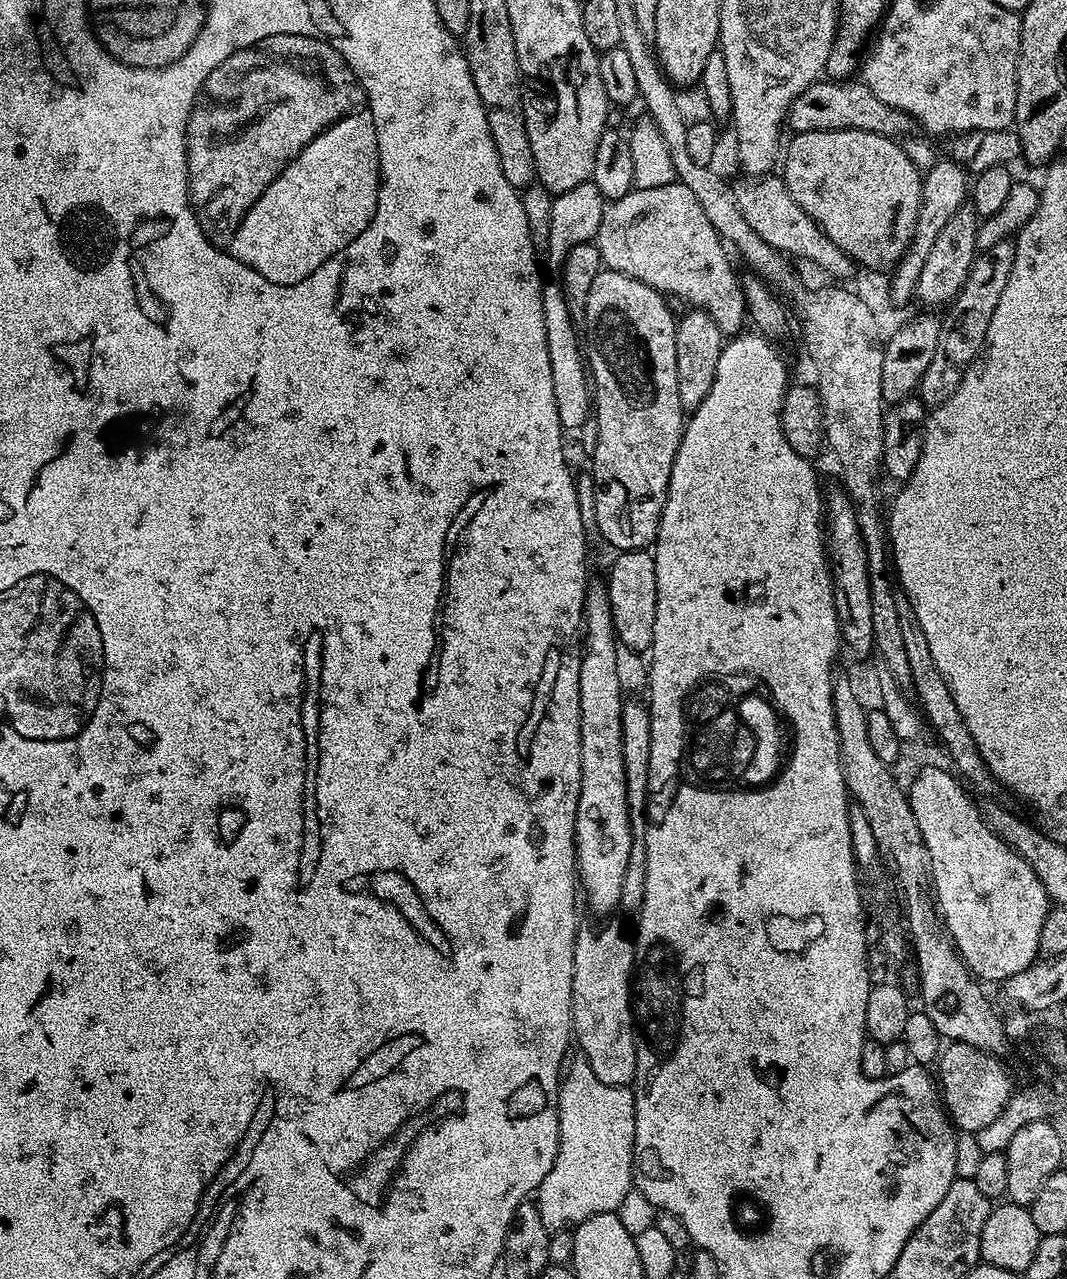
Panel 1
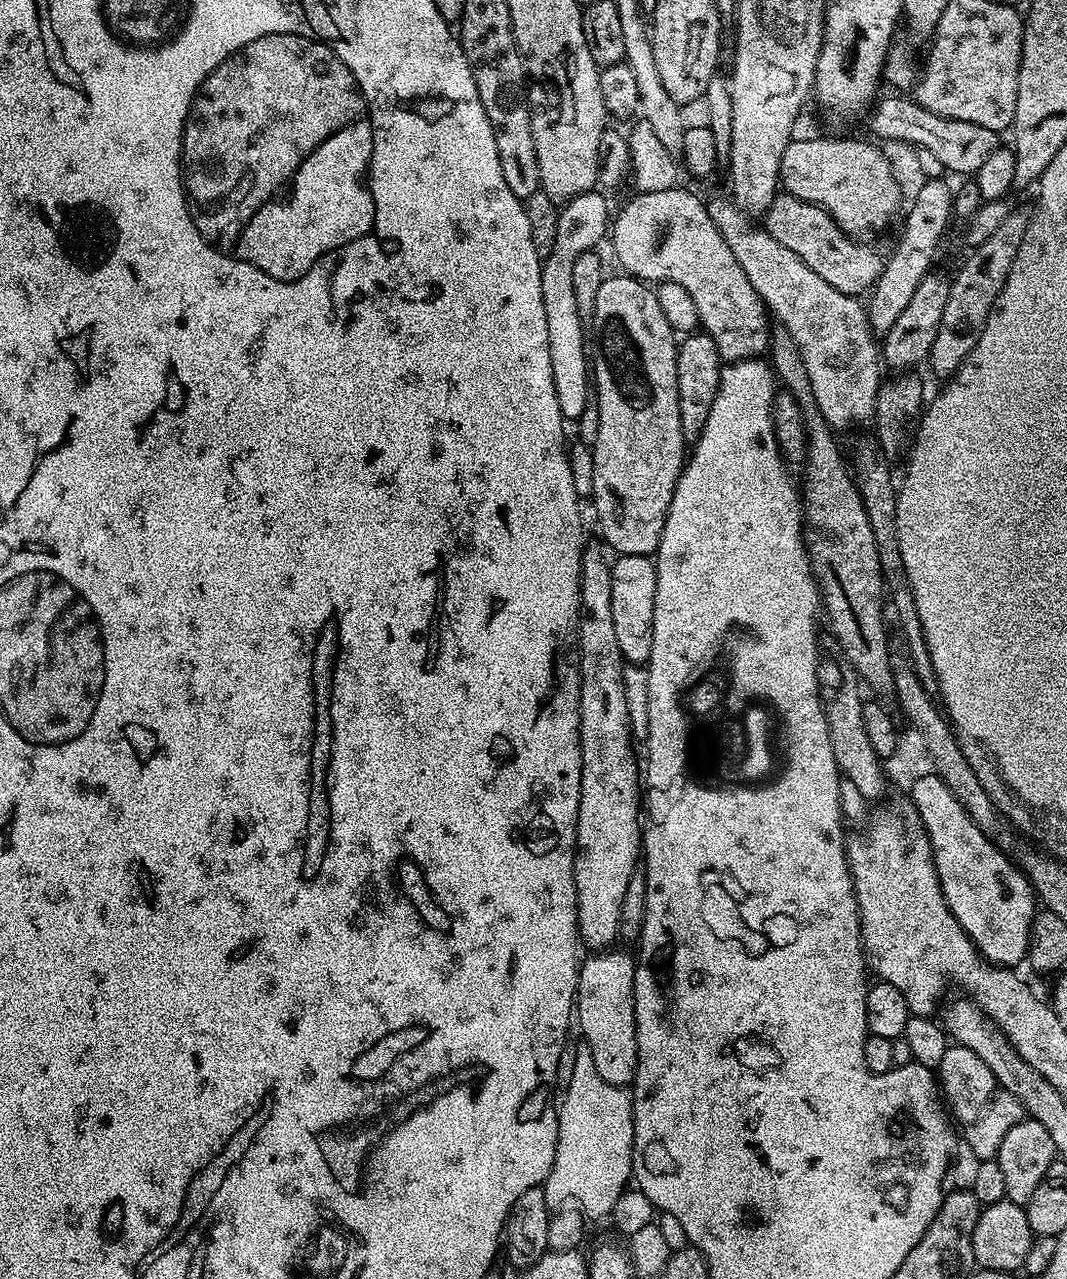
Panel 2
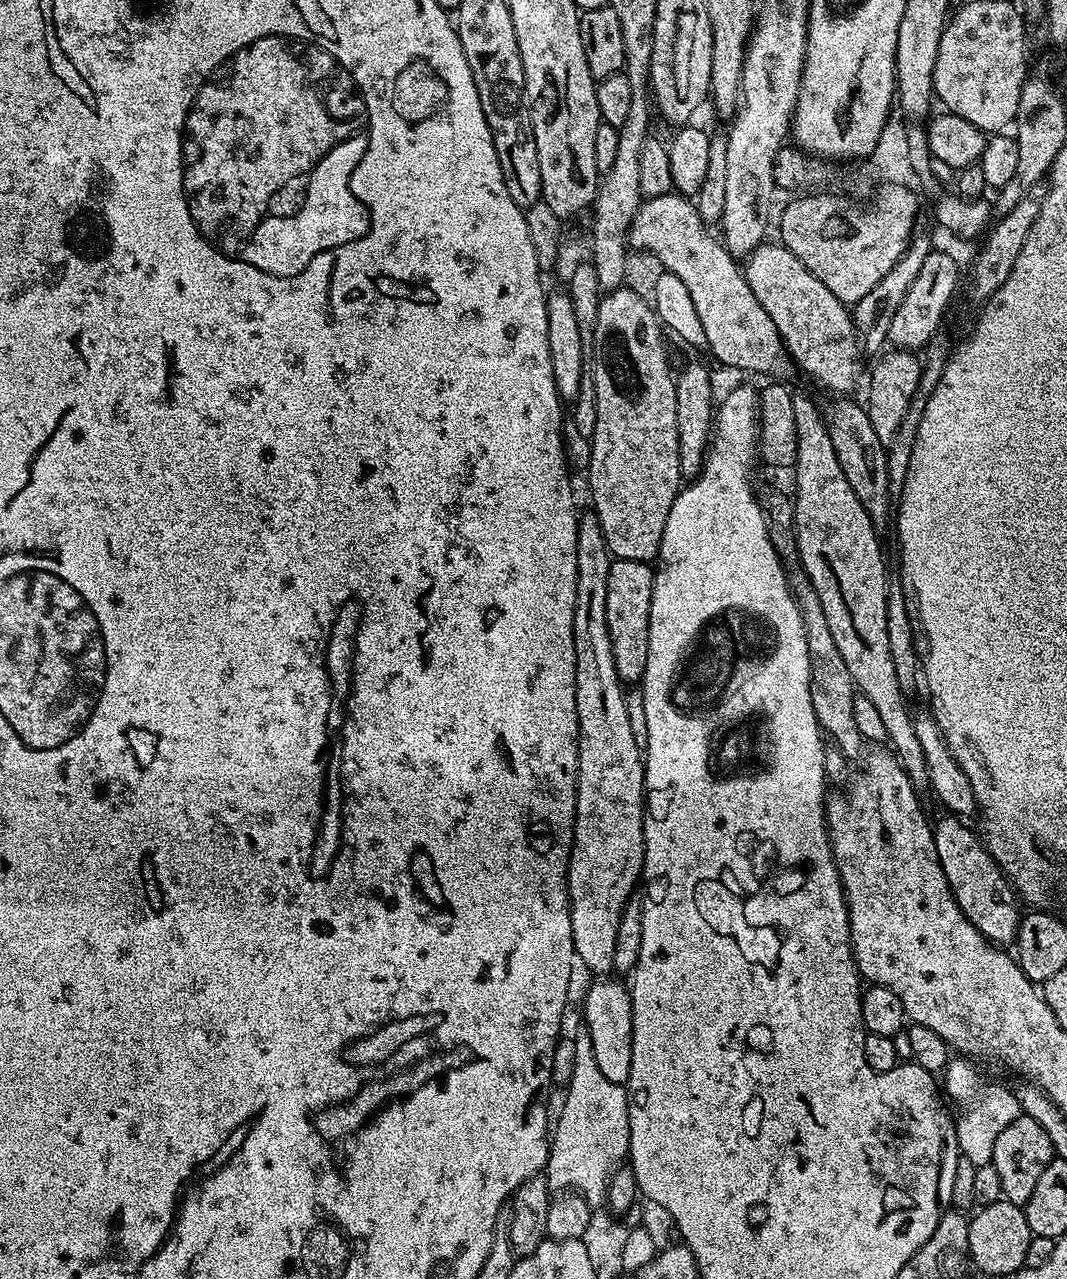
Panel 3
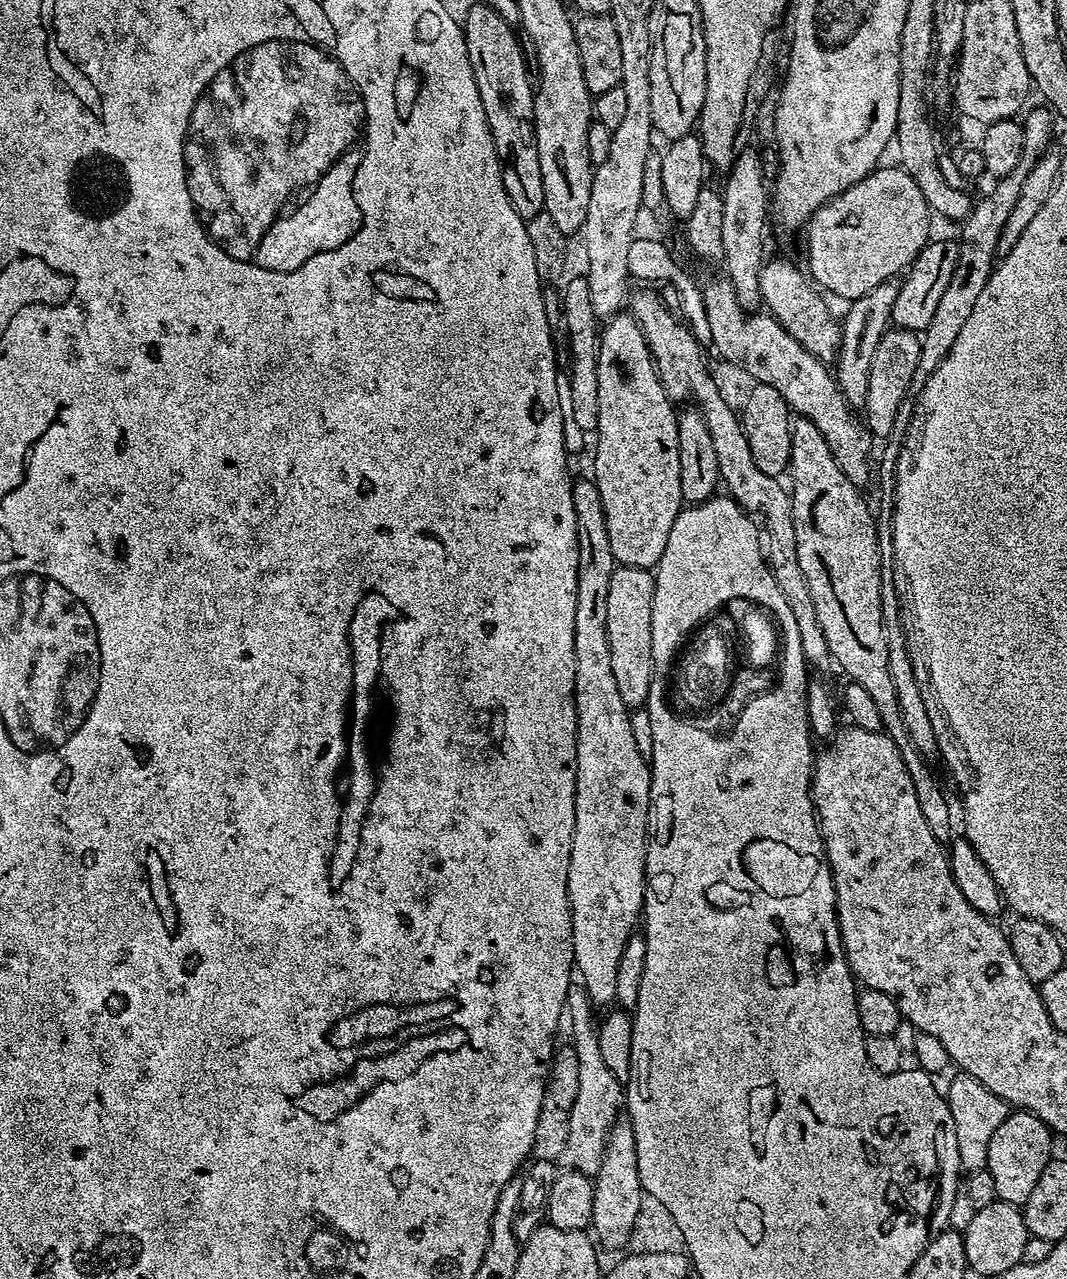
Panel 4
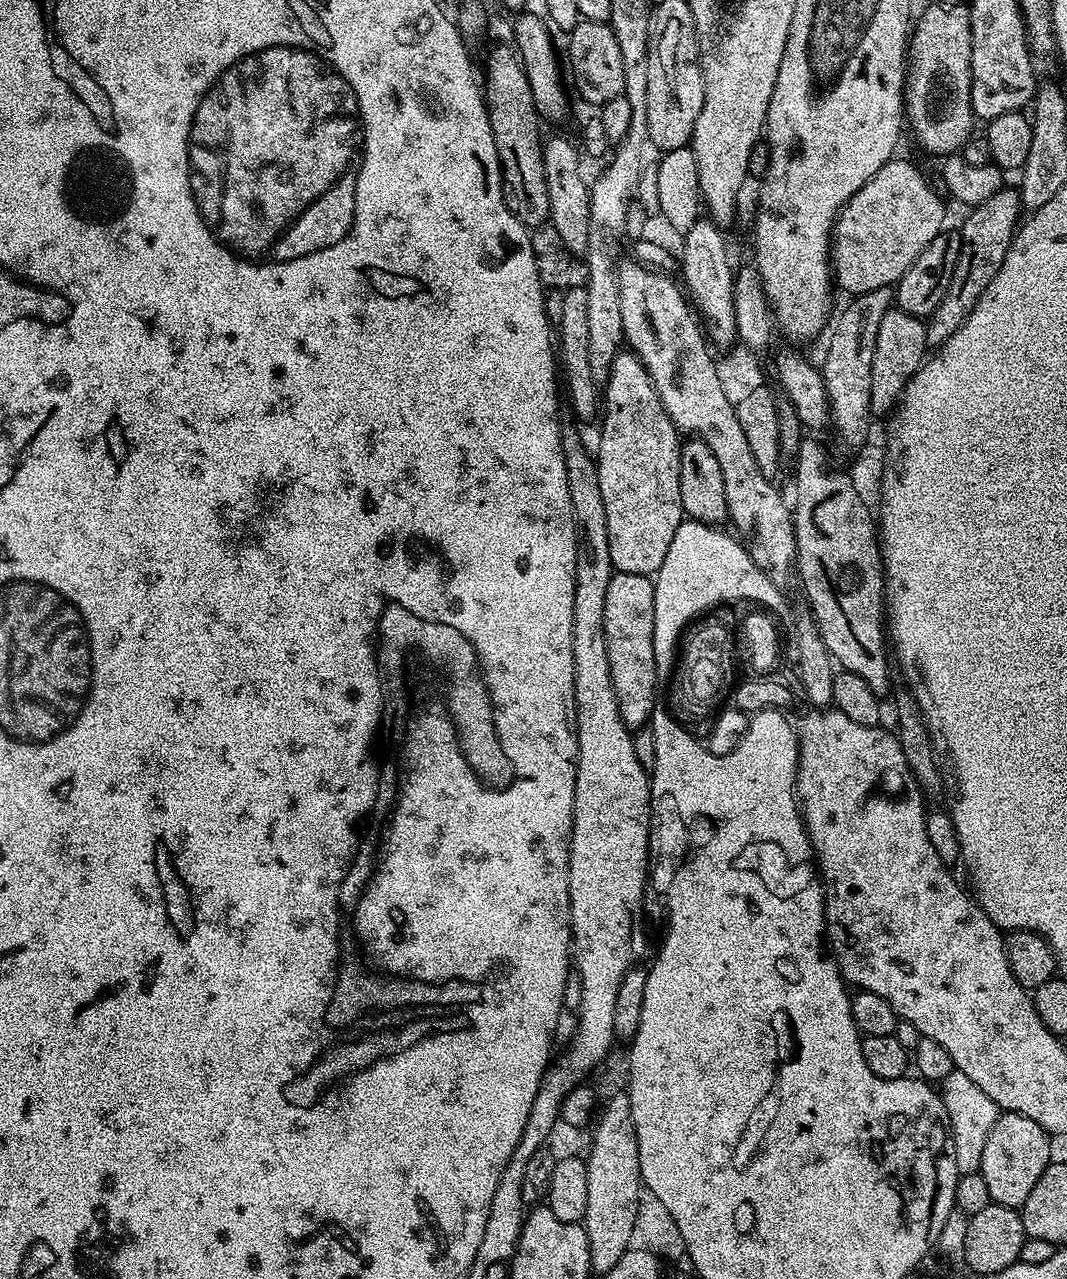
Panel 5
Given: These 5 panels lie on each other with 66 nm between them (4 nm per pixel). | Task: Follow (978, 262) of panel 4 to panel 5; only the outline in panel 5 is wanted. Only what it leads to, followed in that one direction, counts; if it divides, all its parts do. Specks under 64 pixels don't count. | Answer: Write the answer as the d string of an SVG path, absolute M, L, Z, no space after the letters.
M1011 186L999 188L997 192L990 194L990 198L986 198L986 202L975 205L969 212L972 213L958 229L960 249L950 285L947 286L941 302L928 317L925 325L927 342L934 348L940 347L961 328L977 305L978 298L993 280L994 274L1002 270L1006 262L1006 250L1010 250L1010 242L1016 237L1016 229L1022 220L1020 193Z

